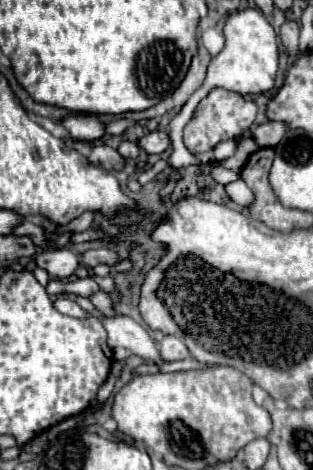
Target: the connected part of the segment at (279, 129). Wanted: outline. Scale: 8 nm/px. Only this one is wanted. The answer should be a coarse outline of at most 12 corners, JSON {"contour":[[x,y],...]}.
{"contour":[[266,122],[252,128],[262,148],[274,148],[288,126]]}

